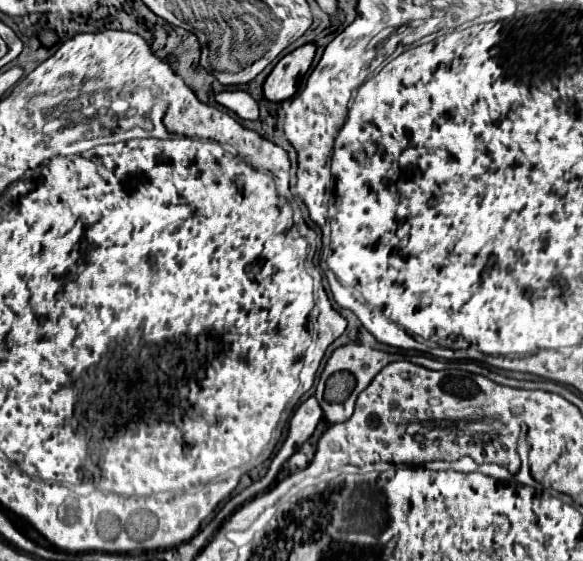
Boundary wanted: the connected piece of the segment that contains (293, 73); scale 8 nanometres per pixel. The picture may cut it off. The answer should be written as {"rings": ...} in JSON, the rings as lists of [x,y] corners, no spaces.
{"rings":[[[307,43],[303,47],[297,47],[295,51],[287,53],[275,69],[269,73],[269,77],[263,83],[265,97],[269,101],[287,101],[295,95],[299,79],[307,73],[311,61],[315,57],[315,45]]]}

